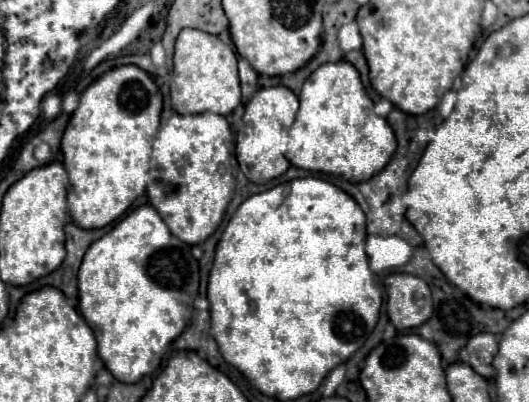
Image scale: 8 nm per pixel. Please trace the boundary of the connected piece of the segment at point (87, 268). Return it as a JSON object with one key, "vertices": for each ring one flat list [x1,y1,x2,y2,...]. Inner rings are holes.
{"vertices":[[140,206,124,216,108,234,92,242,78,270,78,310,86,318,98,342,98,356,120,382,134,384,154,372,168,344,182,334,198,294,198,262,190,246,170,234,164,220,152,206]]}

